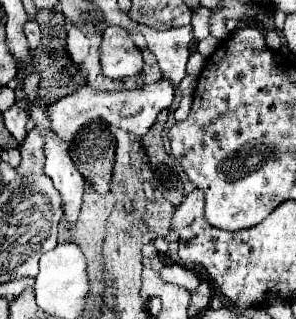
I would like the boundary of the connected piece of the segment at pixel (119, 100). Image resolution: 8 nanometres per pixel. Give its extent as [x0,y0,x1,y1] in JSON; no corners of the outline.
[47,79,175,141]

